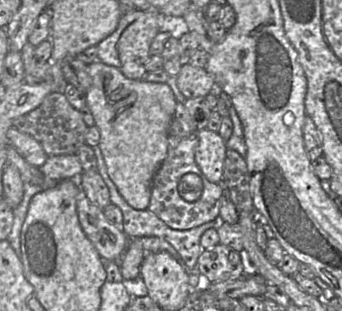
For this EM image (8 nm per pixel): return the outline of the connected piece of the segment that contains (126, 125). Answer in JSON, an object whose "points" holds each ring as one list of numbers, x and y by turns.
{"points":[[99,60,88,65,88,72,91,86,86,102,100,131,98,147,108,175,132,208,146,210,153,177,167,156,168,131,176,111,174,93,167,83,129,79]]}

